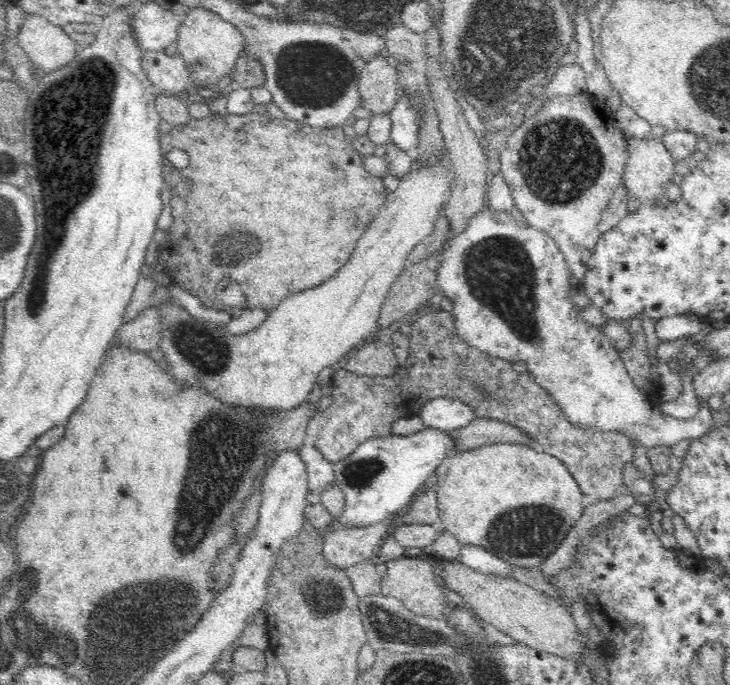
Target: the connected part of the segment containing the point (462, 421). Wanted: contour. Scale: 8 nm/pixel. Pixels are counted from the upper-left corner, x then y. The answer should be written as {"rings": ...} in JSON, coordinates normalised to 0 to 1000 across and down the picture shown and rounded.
{"rings":[[[597,581],[577,593],[571,606],[584,623],[619,629],[641,622],[652,607],[649,600],[630,584]]]}

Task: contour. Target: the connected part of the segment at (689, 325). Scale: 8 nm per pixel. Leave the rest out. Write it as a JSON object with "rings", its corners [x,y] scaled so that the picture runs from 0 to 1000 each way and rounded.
{"rings":[[[948,457],[907,463],[897,473],[899,489],[905,499],[948,492],[962,482],[968,482],[967,474],[959,469],[959,463]]]}

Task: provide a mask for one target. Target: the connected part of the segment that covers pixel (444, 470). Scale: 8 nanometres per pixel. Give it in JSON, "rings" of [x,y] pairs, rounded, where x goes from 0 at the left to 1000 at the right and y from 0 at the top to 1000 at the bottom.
{"rings":[[[682,647],[614,666],[597,686],[601,768],[618,777],[633,797],[659,797],[682,815],[715,829],[738,828],[756,809],[797,753],[799,718],[764,669],[729,651]]]}

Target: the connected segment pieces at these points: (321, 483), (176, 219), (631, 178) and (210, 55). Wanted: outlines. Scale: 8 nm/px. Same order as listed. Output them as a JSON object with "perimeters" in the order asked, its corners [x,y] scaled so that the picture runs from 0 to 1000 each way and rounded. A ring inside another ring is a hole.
{"perimeters":[[[[422,639],[415,642],[408,658],[414,674],[419,679],[419,688],[422,688],[423,708],[419,730],[425,737],[438,734],[441,720],[447,715],[447,711],[459,704],[456,679],[444,669],[444,664]]],[[[353,165],[342,166],[315,166],[288,168],[278,174],[260,172],[255,181],[236,182],[232,194],[221,196],[219,218],[222,218],[222,260],[225,272],[236,279],[233,289],[234,315],[237,327],[232,333],[229,352],[216,362],[216,380],[219,388],[233,400],[237,415],[244,415],[249,423],[260,426],[270,432],[284,450],[307,453],[315,455],[318,463],[330,460],[334,454],[348,453],[348,450],[360,450],[370,455],[377,447],[381,447],[393,432],[414,426],[419,422],[438,418],[447,412],[455,401],[459,401],[481,377],[488,353],[496,347],[504,327],[512,321],[521,302],[529,292],[530,282],[523,258],[510,257],[499,247],[499,229],[482,213],[481,204],[477,204],[470,193],[470,185],[460,187],[430,187],[414,178],[405,178],[395,172],[373,171],[370,166],[359,168]],[[237,216],[252,219],[259,228],[259,238],[251,247],[240,245],[230,234],[230,222]],[[249,263],[263,263],[260,280],[255,285],[244,283]],[[301,409],[323,409],[336,432],[336,441],[325,448],[307,445],[296,434],[296,415]]],[[[892,197],[885,201],[860,203],[859,218],[862,229],[851,260],[851,266],[859,274],[860,286],[874,289],[877,298],[895,298],[899,292],[910,288],[912,269],[919,264],[925,253],[921,226],[905,201]]],[[[277,9],[266,10],[248,26],[244,44],[242,76],[252,86],[262,120],[271,127],[296,130],[300,114],[315,109],[334,72],[333,50],[316,32],[310,32],[290,15]]]]}

